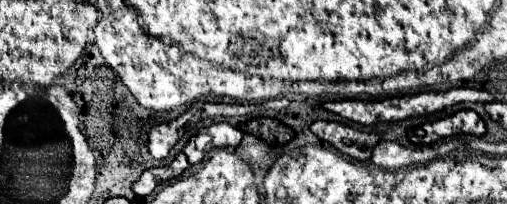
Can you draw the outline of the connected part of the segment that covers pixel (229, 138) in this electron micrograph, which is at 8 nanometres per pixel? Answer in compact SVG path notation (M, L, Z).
M219 122L219 124L213 124L207 128L207 132L211 134L211 142L209 146L211 148L227 148L227 146L239 146L241 140L243 140L243 132L231 124L225 124L225 122Z

